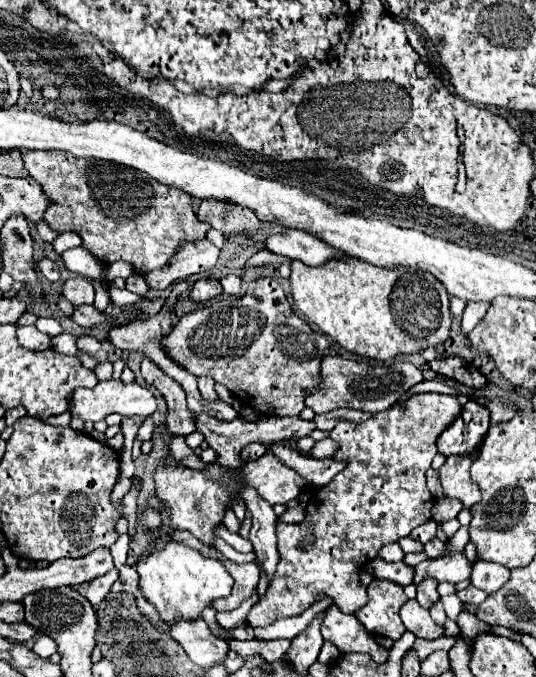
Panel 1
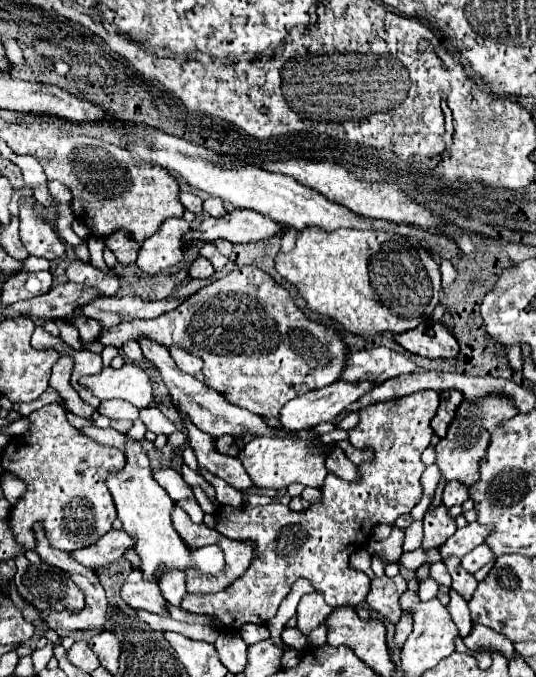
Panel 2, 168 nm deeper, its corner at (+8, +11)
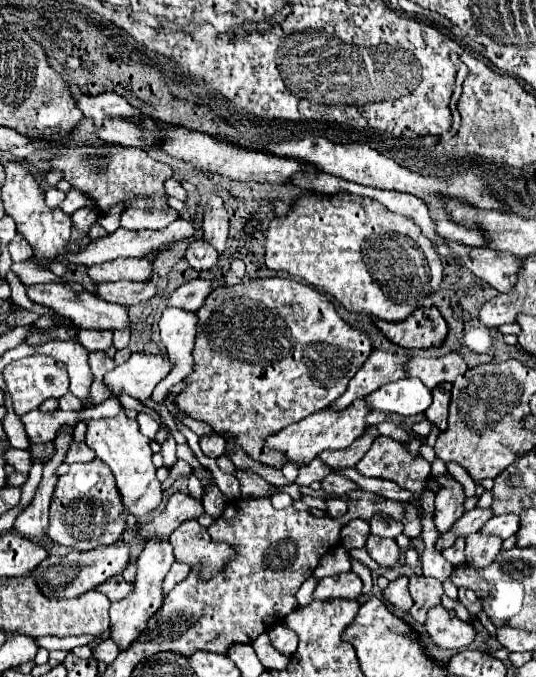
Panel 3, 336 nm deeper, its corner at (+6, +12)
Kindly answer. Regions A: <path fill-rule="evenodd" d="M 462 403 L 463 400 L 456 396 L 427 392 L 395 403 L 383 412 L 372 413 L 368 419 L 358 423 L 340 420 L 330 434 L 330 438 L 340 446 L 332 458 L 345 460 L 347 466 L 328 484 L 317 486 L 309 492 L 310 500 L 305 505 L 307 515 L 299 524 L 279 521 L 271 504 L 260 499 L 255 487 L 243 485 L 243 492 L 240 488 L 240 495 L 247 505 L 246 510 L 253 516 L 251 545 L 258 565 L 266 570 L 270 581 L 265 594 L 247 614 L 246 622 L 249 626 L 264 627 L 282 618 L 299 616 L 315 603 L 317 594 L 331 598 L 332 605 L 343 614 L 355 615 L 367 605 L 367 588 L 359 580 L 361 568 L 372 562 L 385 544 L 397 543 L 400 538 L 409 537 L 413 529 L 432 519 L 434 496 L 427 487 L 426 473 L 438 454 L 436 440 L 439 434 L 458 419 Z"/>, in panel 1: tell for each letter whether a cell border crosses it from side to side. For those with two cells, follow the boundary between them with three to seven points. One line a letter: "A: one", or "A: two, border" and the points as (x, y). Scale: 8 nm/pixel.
A: two, border (278, 520), (275, 523), (278, 562), (271, 580)

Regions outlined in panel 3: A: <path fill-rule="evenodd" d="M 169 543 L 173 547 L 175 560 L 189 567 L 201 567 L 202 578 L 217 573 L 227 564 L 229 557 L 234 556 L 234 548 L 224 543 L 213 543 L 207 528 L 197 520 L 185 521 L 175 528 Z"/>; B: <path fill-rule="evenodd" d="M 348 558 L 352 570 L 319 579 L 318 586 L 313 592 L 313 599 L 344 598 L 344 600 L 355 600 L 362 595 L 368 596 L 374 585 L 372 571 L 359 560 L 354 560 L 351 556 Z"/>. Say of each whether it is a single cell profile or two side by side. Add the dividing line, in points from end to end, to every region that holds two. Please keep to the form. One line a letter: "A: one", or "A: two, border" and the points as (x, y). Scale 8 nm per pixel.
A: one
B: two, border (351, 571), (361, 580), (361, 595)

